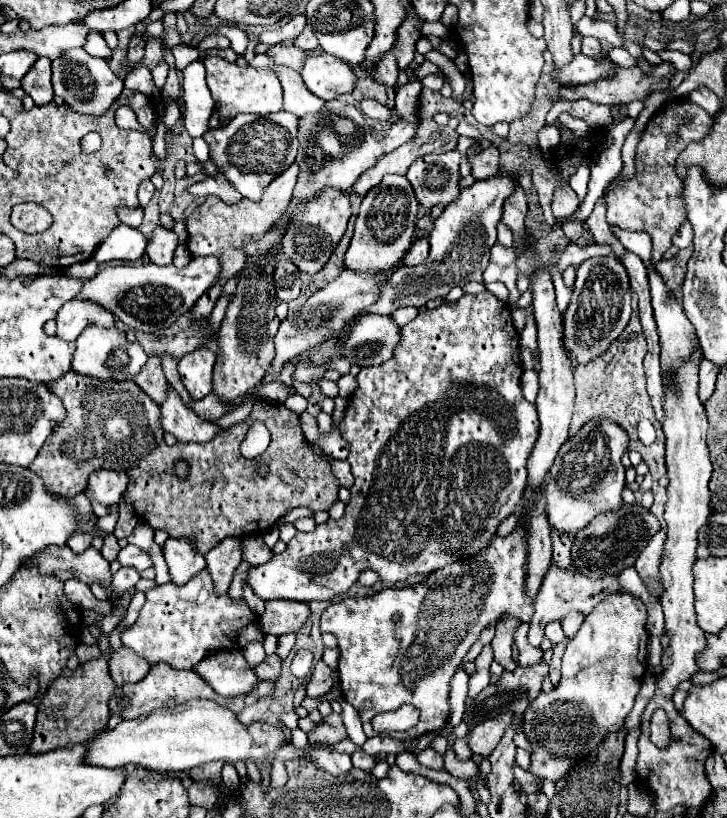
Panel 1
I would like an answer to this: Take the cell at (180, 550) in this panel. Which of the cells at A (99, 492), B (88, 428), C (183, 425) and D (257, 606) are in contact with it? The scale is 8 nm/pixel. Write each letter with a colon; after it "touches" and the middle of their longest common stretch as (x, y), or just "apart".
A: apart
B: touches (190, 542)
C: apart
D: apart

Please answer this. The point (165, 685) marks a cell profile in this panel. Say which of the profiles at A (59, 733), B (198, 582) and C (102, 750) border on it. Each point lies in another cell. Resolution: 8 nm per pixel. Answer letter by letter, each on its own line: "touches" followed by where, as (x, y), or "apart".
A: touches (109, 700)
B: touches (171, 665)
C: touches (184, 703)

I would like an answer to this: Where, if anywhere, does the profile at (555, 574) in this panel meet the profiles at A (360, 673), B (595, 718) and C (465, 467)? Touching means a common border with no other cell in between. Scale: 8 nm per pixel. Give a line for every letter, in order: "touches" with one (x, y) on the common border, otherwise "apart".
A: touches (532, 610)
B: touches (601, 601)
C: apart

